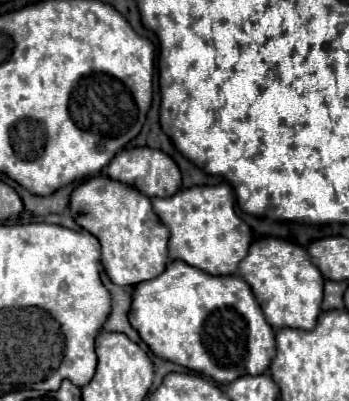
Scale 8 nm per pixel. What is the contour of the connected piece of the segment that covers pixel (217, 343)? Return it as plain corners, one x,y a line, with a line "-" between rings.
170,261
162,275
134,287
130,325
154,355
208,375
218,383
230,383
238,375
260,375
274,357
274,329
264,319
250,285
238,275
210,275
184,261

